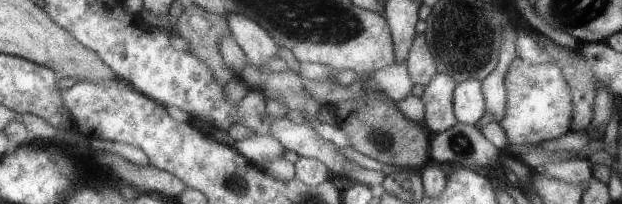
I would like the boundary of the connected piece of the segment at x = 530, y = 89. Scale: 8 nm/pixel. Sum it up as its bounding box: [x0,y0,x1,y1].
[499,57,572,145]

